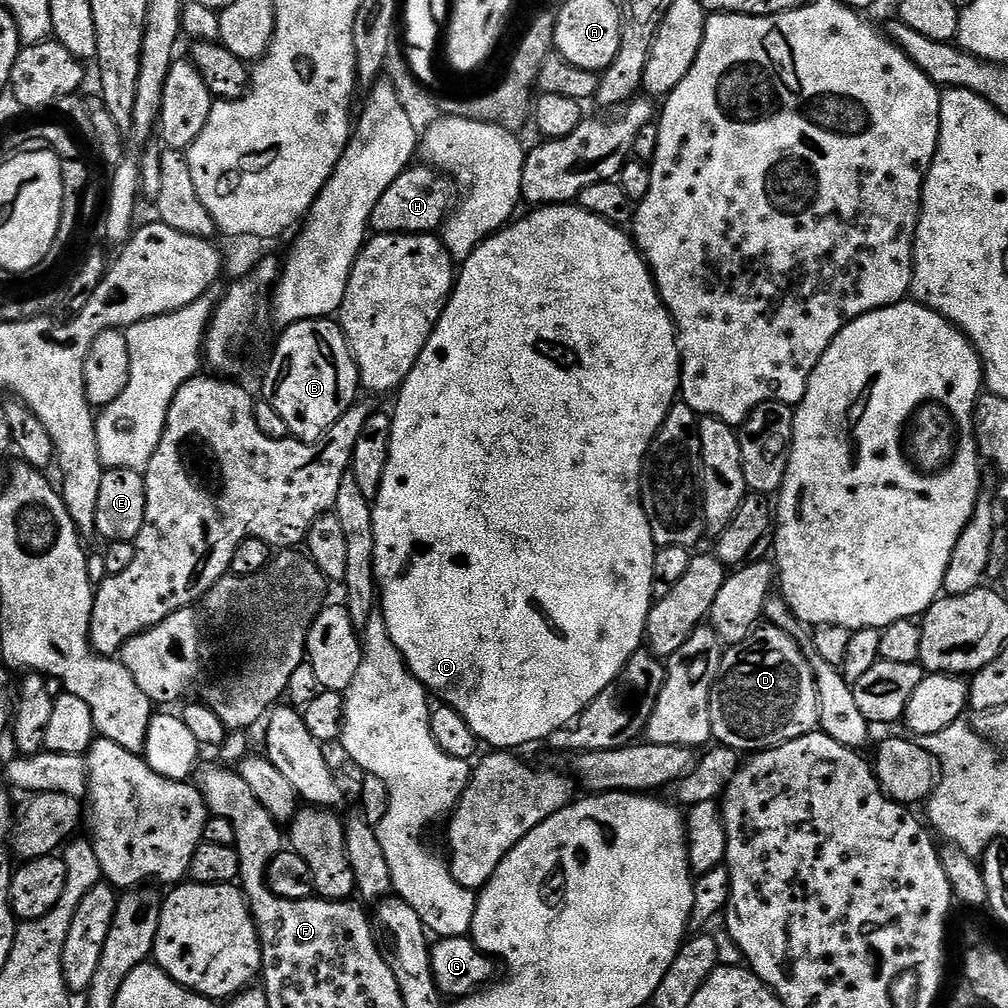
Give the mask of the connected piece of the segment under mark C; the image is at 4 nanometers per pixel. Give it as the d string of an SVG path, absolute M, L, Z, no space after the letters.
M569 202L569 203L567 203L567 204L546 204L546 205L543 205L543 206L540 206L540 207L537 207L537 208L536 208L536 209L535 209L535 210L532 210L532 213L530 213L530 214L529 214L529 216L524 216L524 217L522 217L522 216L523 216L523 215L521 215L521 216L520 216L520 217L519 217L519 218L516 218L516 219L513 219L513 220L512 220L512 221L511 221L511 223L509 223L509 224L508 224L508 225L507 225L507 226L505 226L505 227L503 227L503 228L501 228L501 229L500 229L500 231L498 231L498 232L495 232L495 234L494 234L494 235L493 235L493 236L489 236L489 237L488 237L488 239L487 239L487 240L483 240L483 241L482 241L482 242L481 242L481 243L480 243L480 244L479 244L479 245L478 245L478 247L477 247L477 248L475 248L475 250L473 250L473 251L472 251L472 253L470 253L470 255L469 255L469 256L467 256L467 257L466 257L466 258L465 258L465 259L464 259L464 260L463 260L463 261L462 261L462 267L461 267L461 268L464 268L464 269L462 269L462 270L461 270L461 272L460 272L460 269L459 269L459 272L458 272L458 275L457 275L457 276L456 276L456 277L455 277L455 280L454 280L454 283L453 283L453 285L452 285L452 295L451 295L451 296L449 296L449 297L448 297L448 305L446 305L446 306L445 306L445 307L444 307L444 309L443 309L443 310L442 310L442 314L441 314L441 315L440 315L440 317L439 317L439 318L438 318L438 322L437 322L437 323L436 323L436 325L435 325L435 326L434 326L434 330L433 330L433 331L432 331L432 333L431 333L431 334L430 334L430 338L429 338L429 339L428 339L428 341L427 341L427 342L426 342L426 346L425 346L425 347L424 347L424 349L423 349L423 350L422 350L422 354L418 354L418 362L417 362L417 363L416 363L416 365L415 365L415 366L414 366L414 370L410 370L410 374L409 374L409 375L408 375L408 376L407 376L407 377L406 377L406 378L405 378L405 379L404 379L404 382L403 382L403 384L401 384L401 385L400 385L400 387L399 387L399 389L398 389L398 395L397 395L397 396L396 396L396 397L395 397L395 399L396 399L396 398L397 398L397 400L396 400L396 409L394 409L394 410L393 410L393 409L391 409L391 412L390 412L390 415L391 415L391 417L392 417L392 433L391 433L391 434L390 434L390 454L389 454L389 455L388 455L388 461L387 461L387 462L386 462L386 474L382 474L382 486L381 486L381 487L380 487L380 489L379 489L379 490L378 490L378 494L377 494L377 495L376 495L376 498L375 498L375 500L373 500L373 501L372 501L372 517L373 517L373 518L374 518L374 570L375 570L375 571L376 571L376 574L375 574L375 578L376 578L376 583L377 583L377 585L378 585L378 608L379 608L379 611L380 611L380 612L381 612L381 613L382 613L382 619L384 619L384 621L385 621L385 622L386 622L386 630L390 630L390 638L391 638L391 639L392 639L392 641L393 641L393 642L394 642L394 646L398 646L398 650L399 650L399 651L400 651L400 653L401 653L401 654L402 654L402 658L403 658L403 659L404 659L404 660L405 660L405 661L406 661L406 663L408 663L408 669L409 669L409 670L410 670L410 671L412 671L412 673L413 673L413 674L414 674L414 678L418 678L418 682L419 682L419 683L420 683L420 684L422 684L422 685L424 685L424 687L425 687L425 688L427 688L427 689L428 689L428 691L429 691L429 693L431 693L431 695L432 695L432 696L433 696L433 697L435 697L435 699L436 699L436 696L437 696L437 698L438 698L438 699L437 699L437 701L440 701L440 702L443 702L443 703L445 703L445 704L448 704L448 705L449 705L449 706L450 706L450 707L451 707L451 708L453 708L453 709L454 709L454 710L458 710L458 714L462 714L462 718L466 718L466 723L468 723L468 725L469 725L469 726L470 726L470 730L474 730L474 734L475 734L475 735L476 735L476 737L478 737L478 739L480 739L480 740L481 740L481 741L482 741L482 742L483 742L483 743L484 743L484 744L485 744L485 745L487 745L487 747L488 747L488 748L489 748L489 749L492 749L492 750L521 750L521 749L520 749L520 748L524 748L524 747L526 747L526 746L527 746L527 744L536 744L536 743L538 743L538 742L539 742L539 740L544 740L544 741L547 741L547 740L548 740L548 739L549 739L549 738L550 738L550 737L552 737L552 735L554 735L554 733L556 733L556 731L557 731L557 730L559 730L559 729L560 729L560 728L565 728L565 727L566 727L566 725L568 725L568 724L570 724L570 723L572 723L572 721L573 721L573 720L575 720L575 719L576 719L576 717L578 717L578 716L580 716L580 715L581 715L581 714L582 714L582 710L586 710L586 706L587 706L587 705L588 705L588 704L589 704L589 703L590 703L590 702L594 702L594 698L598 698L598 694L602 694L602 690L606 690L606 686L610 686L610 685L611 685L611 684L615 684L615 683L617 683L617 681L619 681L619 678L620 678L620 672L621 672L621 671L622 671L622 670L623 670L623 669L624 669L624 667L625 667L625 666L626 666L626 662L630 662L630 658L631 658L631 657L632 657L632 656L633 656L633 654L634 654L634 653L636 653L636 652L639 652L639 651L641 651L641 648L642 648L642 645L643 645L643 644L644 644L644 643L645 643L645 640L646 640L646 637L645 637L645 635L644 635L644 631L645 631L645 630L646 630L646 622L647 622L647 621L648 621L648 615L649 615L649 614L650 614L650 610L651 610L651 609L652 609L652 605L653 605L653 603L654 603L654 601L653 601L653 598L652 598L652 587L653 587L653 586L654 586L654 558L655 558L655 557L656 557L656 553L657 553L657 551L658 551L658 549L657 549L657 547L656 547L656 543L655 543L655 542L654 542L654 538L653 538L653 537L652 537L652 531L651 531L651 530L650 530L650 522L649 522L649 521L648 521L648 519L647 519L647 518L646 518L646 510L645 510L645 509L644 509L644 504L643 504L643 502L642 502L642 501L640 501L640 479L642 479L642 478L643 478L643 476L644 476L644 462L645 462L645 460L647 460L647 458L648 458L648 451L649 451L649 450L650 450L650 446L651 446L651 445L652 445L652 439L653 439L653 438L654 438L654 437L656 437L656 435L657 435L657 434L658 434L658 430L659 430L659 429L660 429L660 427L661 427L661 426L662 426L662 422L663 422L663 421L664 421L664 419L665 419L665 418L666 418L666 414L667 414L667 413L668 413L668 411L669 411L669 410L671 410L671 409L672 409L672 406L673 406L673 404L675 404L675 403L677 403L677 400L678 400L678 397L679 397L679 396L680 396L680 341L679 341L679 340L677 340L677 338L676 338L676 324L675 324L675 323L674 323L674 321L672 321L672 315L670 315L670 313L669 313L669 312L668 312L668 308L667 308L667 307L666 307L666 305L665 305L665 304L664 304L664 303L663 303L663 302L662 302L662 298L661 298L661 297L660 297L660 290L659 290L659 288L657 288L657 286L656 286L656 280L655 280L655 279L654 279L654 277L653 277L653 276L652 276L652 270L651 270L651 268L649 268L649 266L648 266L648 264L647 264L647 262L646 262L646 261L645 261L645 260L644 260L644 255L643 255L643 254L641 254L641 253L640 253L640 249L639 249L639 248L637 248L637 247L636 247L636 242L635 242L635 240L633 240L633 239L632 239L632 237L631 237L631 235L629 235L629 233L628 233L628 232L627 232L627 231L625 231L625 229L624 229L624 228L623 228L623 227L621 227L621 225L618 225L618 224L611 224L611 223L610 223L610 222L606 222L606 221L605 221L605 220L603 220L603 219L602 219L602 218L598 218L598 214L590 214L590 213L589 213L589 212L588 212L588 211L587 211L587 210L586 210L586 209L584 209L584 208L581 208L581 207L580 207L580 205L579 205L579 203L576 203L576 202Z

